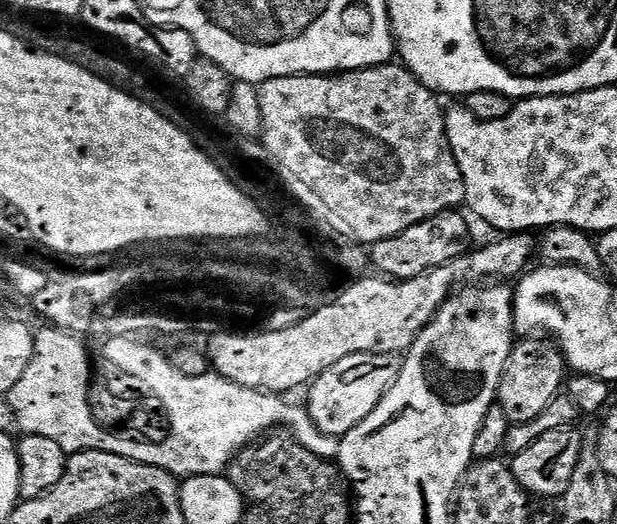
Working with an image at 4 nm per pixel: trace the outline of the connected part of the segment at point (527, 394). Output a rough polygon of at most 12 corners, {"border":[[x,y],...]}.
{"border":[[520,338],[496,400],[510,424],[539,418],[568,371],[553,339]]}

